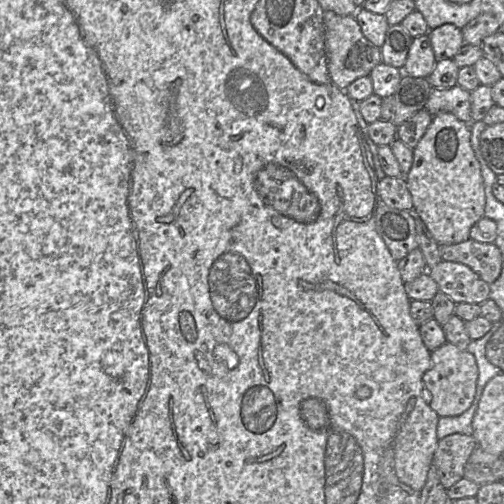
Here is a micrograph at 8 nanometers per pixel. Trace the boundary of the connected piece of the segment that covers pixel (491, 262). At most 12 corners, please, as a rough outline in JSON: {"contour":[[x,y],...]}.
{"contour":[[494,243],[439,245],[442,260],[467,265],[488,284],[503,257]]}

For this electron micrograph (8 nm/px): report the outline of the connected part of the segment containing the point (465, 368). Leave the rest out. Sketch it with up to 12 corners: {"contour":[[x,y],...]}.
{"contour":[[446,341],[423,375],[427,403],[439,417],[472,404],[473,354]]}

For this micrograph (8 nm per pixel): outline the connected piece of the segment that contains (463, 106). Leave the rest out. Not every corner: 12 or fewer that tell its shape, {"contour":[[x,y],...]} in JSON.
{"contour":[[459,85],[433,89],[425,109],[471,120],[471,92]]}

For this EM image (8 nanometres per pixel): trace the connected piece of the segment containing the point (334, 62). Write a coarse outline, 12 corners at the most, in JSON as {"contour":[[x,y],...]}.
{"contour":[[324,11],[331,83],[344,90],[382,62],[355,16]]}

